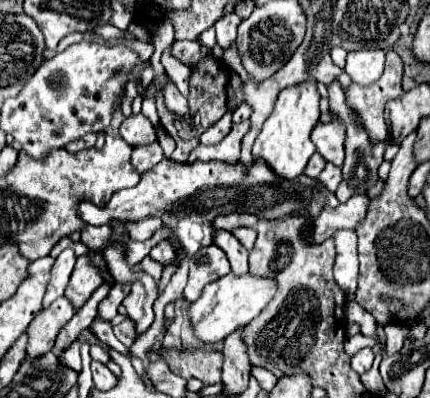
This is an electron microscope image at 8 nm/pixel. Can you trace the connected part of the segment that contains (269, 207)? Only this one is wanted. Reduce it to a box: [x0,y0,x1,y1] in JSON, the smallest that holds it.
[78,159,336,257]

